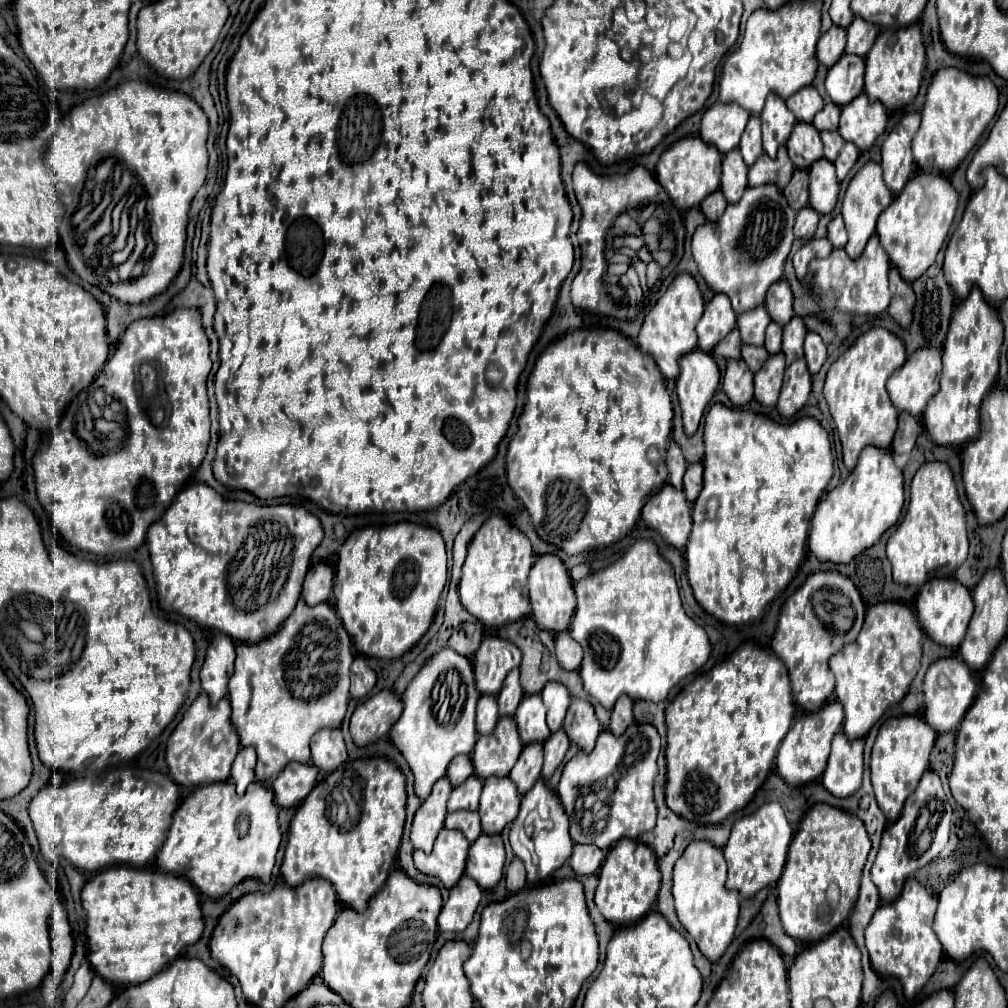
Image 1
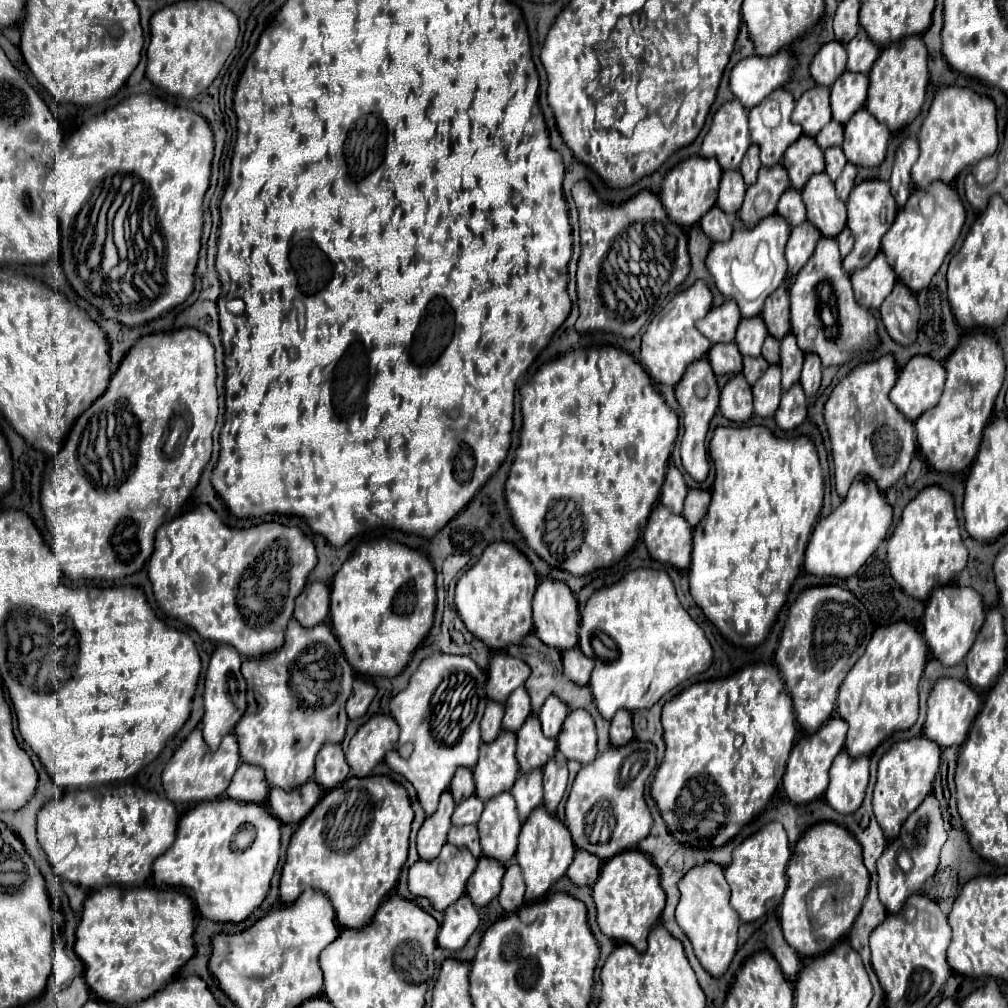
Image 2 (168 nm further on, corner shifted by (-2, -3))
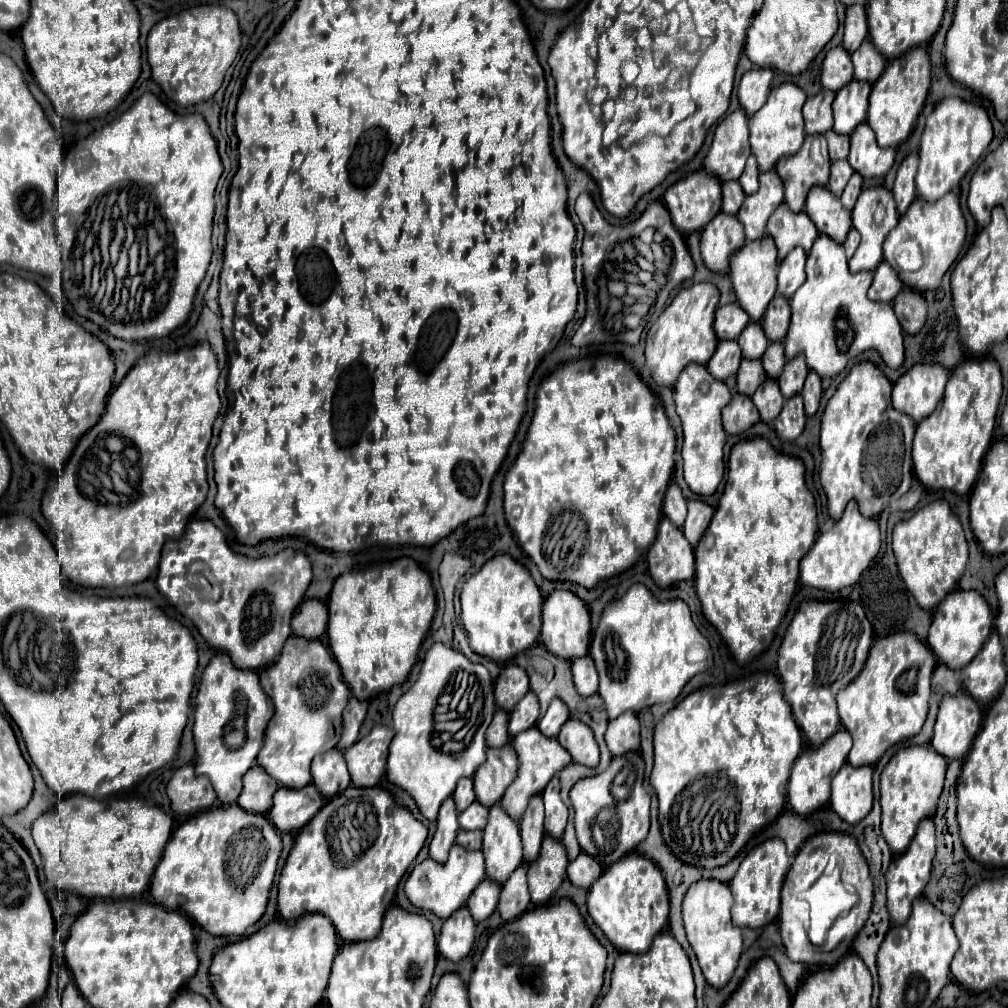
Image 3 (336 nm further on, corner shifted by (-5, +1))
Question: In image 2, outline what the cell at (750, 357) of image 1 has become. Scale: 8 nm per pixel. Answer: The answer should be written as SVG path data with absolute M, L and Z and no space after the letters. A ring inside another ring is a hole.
M746 356L744 358L744 370L742 370L742 376L748 380L748 384L752 386L760 376L762 376L762 372L768 368L768 362L762 358L762 356L758 356L758 358L750 358L750 356Z

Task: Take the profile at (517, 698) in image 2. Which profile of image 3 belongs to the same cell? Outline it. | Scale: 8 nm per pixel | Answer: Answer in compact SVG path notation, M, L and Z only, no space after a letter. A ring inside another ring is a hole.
M529 690L513 708L511 712L511 720L509 720L509 734L515 736L531 726L537 724L539 718L539 700L537 696Z

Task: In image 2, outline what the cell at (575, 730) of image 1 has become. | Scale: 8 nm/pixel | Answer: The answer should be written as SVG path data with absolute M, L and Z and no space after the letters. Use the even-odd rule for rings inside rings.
M572 710L562 724L556 738L558 752L566 760L578 760L590 764L596 758L596 728L594 720L586 710Z

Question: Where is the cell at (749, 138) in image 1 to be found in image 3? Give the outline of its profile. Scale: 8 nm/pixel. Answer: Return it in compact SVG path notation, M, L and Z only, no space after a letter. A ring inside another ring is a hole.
M751 154L749 160L747 160L747 166L745 166L745 170L743 170L741 178L739 178L745 194L751 194L751 192L755 192L759 188L759 180L757 178L759 178L759 168L757 168L755 156Z

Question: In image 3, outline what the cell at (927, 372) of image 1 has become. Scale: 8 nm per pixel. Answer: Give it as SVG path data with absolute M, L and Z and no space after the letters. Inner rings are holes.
M915 364L893 386L893 408L923 420L943 398L949 370L941 364Z

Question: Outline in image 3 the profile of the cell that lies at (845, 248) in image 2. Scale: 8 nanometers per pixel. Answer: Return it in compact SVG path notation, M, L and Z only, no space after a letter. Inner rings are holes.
M851 228L849 234L847 234L847 238L845 238L845 242L843 242L843 248L847 250L847 258L851 258L851 256L855 254L855 250L857 250L857 246L859 246L859 240L861 240L859 232L857 232L855 228Z

